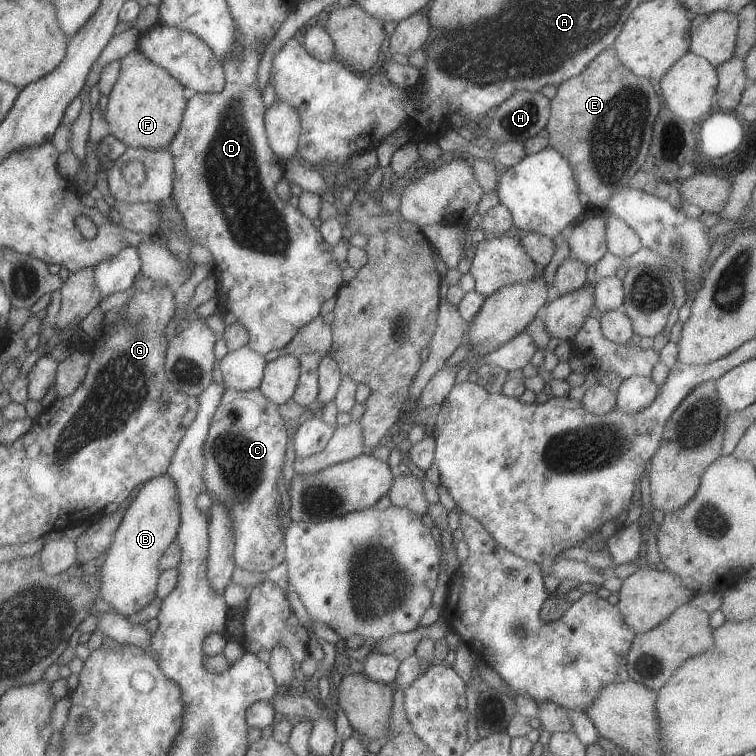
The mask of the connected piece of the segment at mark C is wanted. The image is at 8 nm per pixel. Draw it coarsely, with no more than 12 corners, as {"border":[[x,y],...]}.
{"border":[[226,388],[204,486],[236,566],[286,558],[278,478],[290,440],[259,388]]}

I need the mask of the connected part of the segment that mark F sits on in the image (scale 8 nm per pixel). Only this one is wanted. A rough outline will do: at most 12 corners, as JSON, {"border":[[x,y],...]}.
{"border":[[134,49],[109,94],[109,132],[168,149],[182,84]]}

